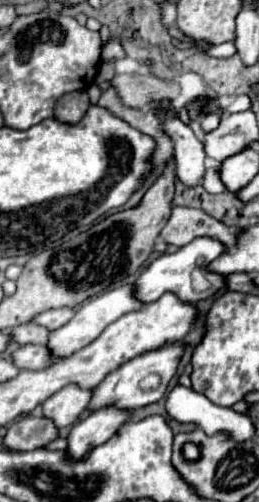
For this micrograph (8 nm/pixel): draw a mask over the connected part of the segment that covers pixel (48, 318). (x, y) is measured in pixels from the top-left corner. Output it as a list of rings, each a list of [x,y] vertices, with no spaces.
[[[61,307],[61,309],[45,311],[45,313],[37,315],[33,321],[53,331],[53,329],[59,329],[59,327],[63,327],[65,323],[69,323],[69,321],[71,321],[71,315],[75,315],[75,309],[71,309],[71,307]]]

